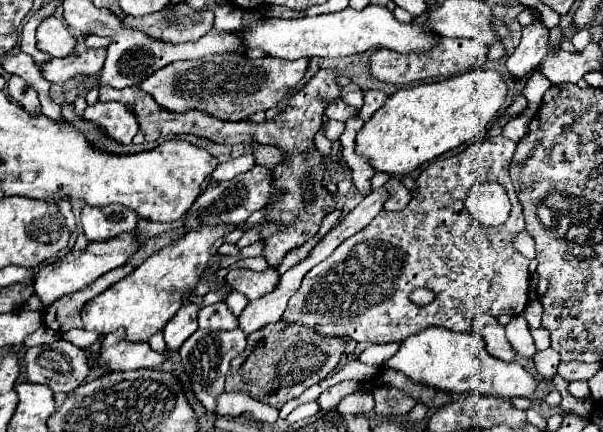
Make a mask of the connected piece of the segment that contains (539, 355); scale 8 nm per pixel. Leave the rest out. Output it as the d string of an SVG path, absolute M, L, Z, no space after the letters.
M547 348L547 350L535 352L533 362L535 362L535 370L537 370L537 372L543 376L543 380L551 382L551 380L553 380L553 376L557 374L559 354L557 354L553 348Z

